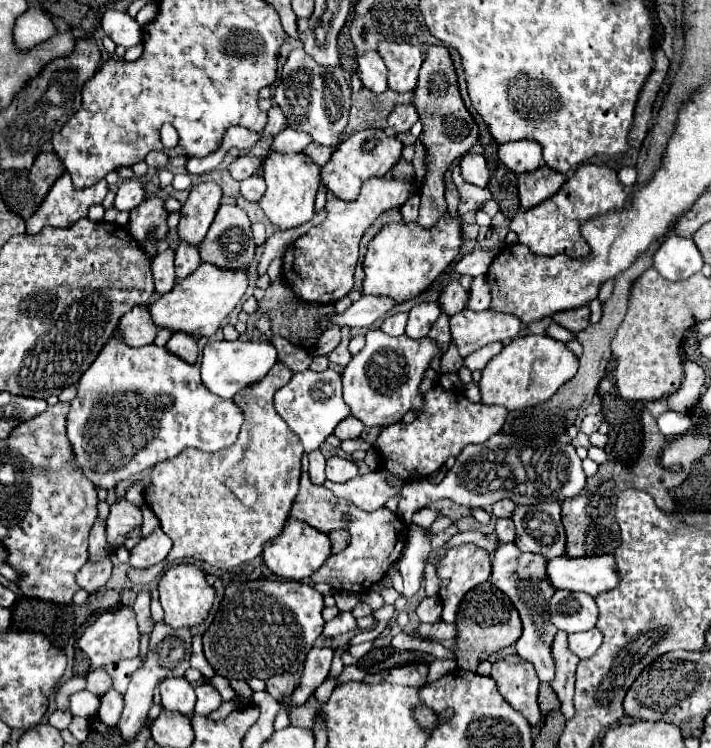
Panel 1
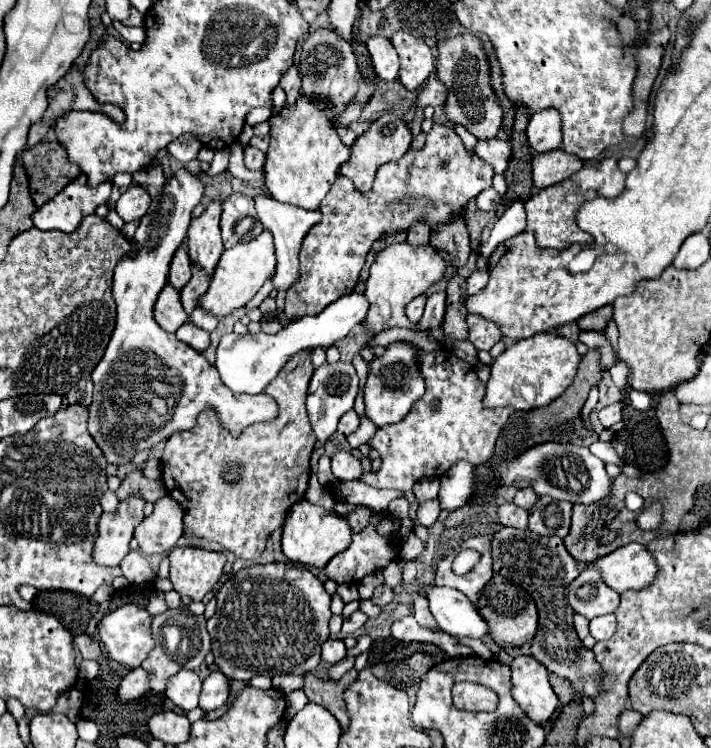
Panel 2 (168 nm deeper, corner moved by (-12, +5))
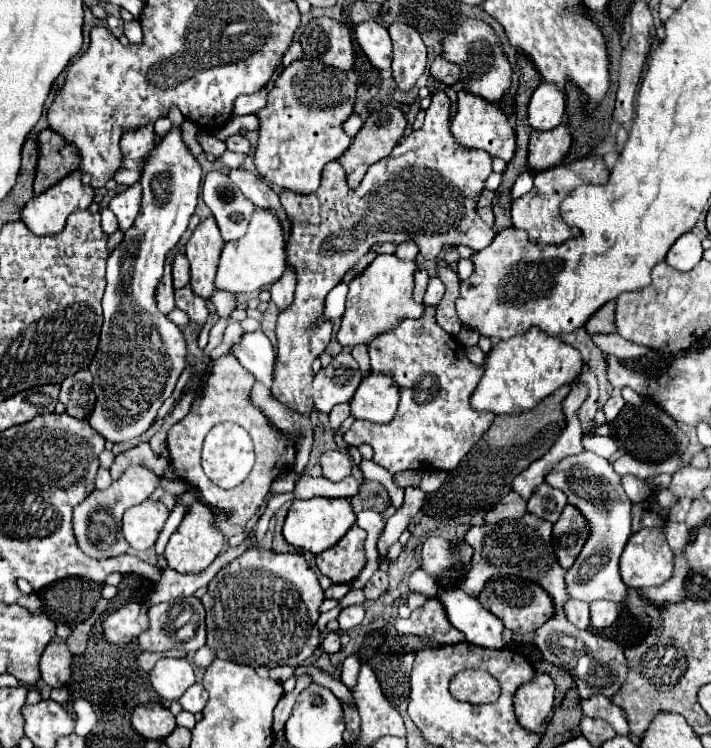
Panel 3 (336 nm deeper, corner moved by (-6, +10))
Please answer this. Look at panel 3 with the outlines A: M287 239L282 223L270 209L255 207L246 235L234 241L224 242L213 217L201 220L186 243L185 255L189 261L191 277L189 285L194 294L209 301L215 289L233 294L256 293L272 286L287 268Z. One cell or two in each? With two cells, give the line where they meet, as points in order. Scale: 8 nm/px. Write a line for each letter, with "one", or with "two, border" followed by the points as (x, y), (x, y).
A: two, border (225, 242), (221, 247), (215, 271), (215, 288)

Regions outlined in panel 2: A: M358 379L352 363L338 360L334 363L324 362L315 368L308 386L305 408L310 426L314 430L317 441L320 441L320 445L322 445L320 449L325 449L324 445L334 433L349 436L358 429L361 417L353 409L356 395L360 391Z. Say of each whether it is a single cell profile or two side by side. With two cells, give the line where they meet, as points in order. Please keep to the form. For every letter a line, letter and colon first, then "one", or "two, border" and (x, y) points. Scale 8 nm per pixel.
A: two, border (352, 409), (348, 410), (339, 419), (337, 431)

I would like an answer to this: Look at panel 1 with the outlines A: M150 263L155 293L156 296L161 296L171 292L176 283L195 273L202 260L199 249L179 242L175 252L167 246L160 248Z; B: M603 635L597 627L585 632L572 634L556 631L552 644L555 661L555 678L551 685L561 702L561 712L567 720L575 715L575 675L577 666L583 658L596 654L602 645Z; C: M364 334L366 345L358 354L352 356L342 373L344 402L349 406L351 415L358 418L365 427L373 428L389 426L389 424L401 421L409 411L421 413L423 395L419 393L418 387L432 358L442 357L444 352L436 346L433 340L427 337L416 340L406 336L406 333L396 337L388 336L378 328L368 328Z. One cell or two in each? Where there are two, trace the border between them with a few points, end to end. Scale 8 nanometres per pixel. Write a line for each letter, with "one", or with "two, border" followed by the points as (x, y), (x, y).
A: two, border (175, 252), (174, 272), (176, 282)
B: two, border (568, 635), (567, 642), (569, 648), (581, 658)
C: one

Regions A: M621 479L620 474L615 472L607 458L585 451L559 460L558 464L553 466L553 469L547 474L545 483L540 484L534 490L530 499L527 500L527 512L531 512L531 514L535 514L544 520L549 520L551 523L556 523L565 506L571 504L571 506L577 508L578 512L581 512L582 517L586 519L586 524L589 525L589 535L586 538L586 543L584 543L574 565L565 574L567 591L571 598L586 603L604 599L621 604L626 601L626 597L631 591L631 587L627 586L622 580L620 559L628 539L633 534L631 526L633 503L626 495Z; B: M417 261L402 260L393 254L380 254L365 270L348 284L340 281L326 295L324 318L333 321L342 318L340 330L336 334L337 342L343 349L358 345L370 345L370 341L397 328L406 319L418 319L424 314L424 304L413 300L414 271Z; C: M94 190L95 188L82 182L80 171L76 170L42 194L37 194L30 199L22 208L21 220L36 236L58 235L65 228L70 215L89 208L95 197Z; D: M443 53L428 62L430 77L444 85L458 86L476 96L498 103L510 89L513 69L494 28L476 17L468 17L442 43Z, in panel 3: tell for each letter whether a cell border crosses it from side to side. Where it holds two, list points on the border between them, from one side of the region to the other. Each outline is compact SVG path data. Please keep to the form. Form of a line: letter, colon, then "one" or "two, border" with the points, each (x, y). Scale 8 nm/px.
A: two, border (545, 483), (547, 482), (553, 487), (557, 487), (566, 496), (568, 503)
B: two, border (347, 284), (346, 301), (341, 317)
C: one
D: two, border (441, 54), (460, 68), (461, 73), (458, 85)

